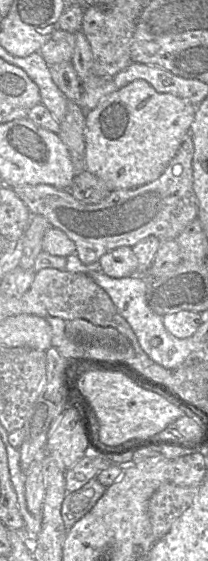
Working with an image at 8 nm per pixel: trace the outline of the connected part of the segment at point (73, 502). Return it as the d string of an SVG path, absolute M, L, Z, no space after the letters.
M92 478L81 489L67 493L62 503L61 514L67 530L82 519L105 493L106 487L97 478Z

